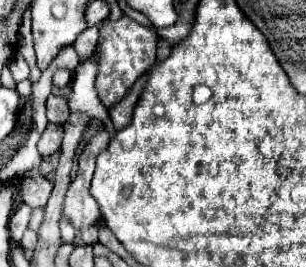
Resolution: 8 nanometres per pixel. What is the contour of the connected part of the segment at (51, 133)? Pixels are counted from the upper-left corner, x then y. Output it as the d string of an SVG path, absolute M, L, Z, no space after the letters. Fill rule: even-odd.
M49 123L49 125L45 127L45 131L41 133L39 153L41 153L43 157L45 157L45 155L55 155L55 153L59 153L59 149L61 149L61 139L63 139L63 127Z

